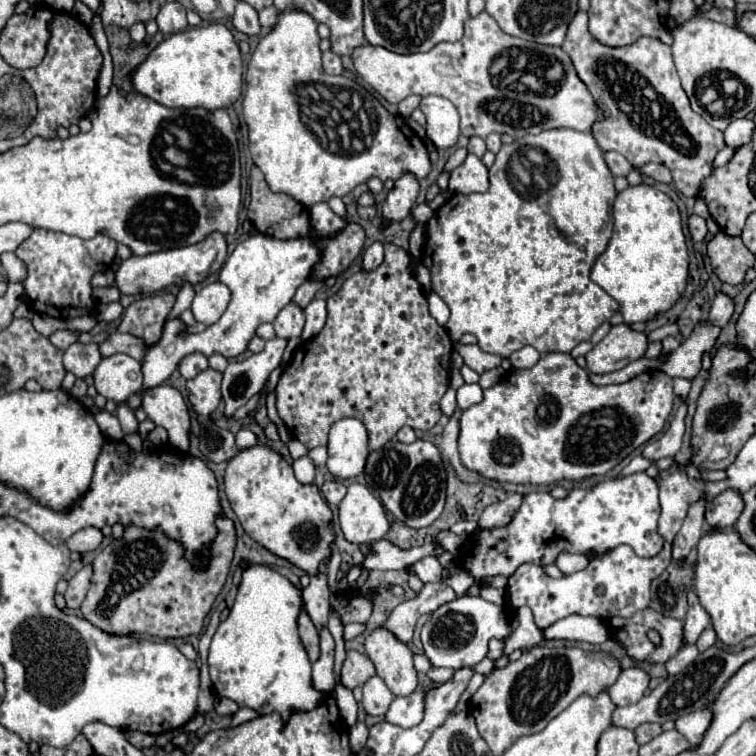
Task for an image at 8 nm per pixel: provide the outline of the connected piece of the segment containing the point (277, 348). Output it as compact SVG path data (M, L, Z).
M271 339L261 353L255 353L243 361L231 361L223 371L221 395L225 401L225 415L231 417L241 405L245 405L255 393L263 389L271 371L281 363L285 339Z

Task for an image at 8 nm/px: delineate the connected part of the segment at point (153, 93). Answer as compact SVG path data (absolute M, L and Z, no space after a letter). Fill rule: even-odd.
M223 23L189 27L161 41L135 69L131 83L141 95L175 109L225 109L241 97L243 59L233 33Z

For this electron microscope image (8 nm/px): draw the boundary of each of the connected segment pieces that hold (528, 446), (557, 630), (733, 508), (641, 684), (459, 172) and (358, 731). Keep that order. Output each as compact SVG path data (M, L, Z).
M547 353L543 355L535 367L531 369L519 369L511 375L507 375L503 381L499 381L497 385L485 389L485 399L469 409L463 411L461 419L459 419L459 457L461 457L461 463L465 469L469 471L475 471L487 479L493 479L493 481L499 481L499 483L515 483L515 485L551 485L551 483L557 483L557 481L583 481L587 477L601 477L605 473L609 473L617 463L621 463L629 453L633 453L639 445L643 445L645 441L649 441L653 435L657 435L663 427L665 427L665 421L673 409L673 399L675 399L675 393L673 393L673 379L669 375L665 375L663 371L651 371L651 373L643 373L643 375L637 375L635 379L627 381L627 383L621 383L621 385L607 385L607 387L597 387L589 381L585 369L581 369L575 359L567 353Z
M569 615L567 619L559 619L551 627L545 629L545 639L565 639L565 641L585 641L591 645L605 643L609 639L609 631L605 621L583 615Z
M727 489L707 505L705 509L707 527L721 531L731 529L735 525L735 519L739 519L741 511L743 511L741 493L735 489Z
M639 667L623 669L613 687L609 687L609 697L617 707L631 705L645 695L647 687L649 687L649 675L643 669Z
M467 155L467 159L451 171L447 193L485 193L489 189L487 167L479 157Z
M357 723L357 725L351 727L351 731L349 731L349 741L351 741L353 753L359 753L359 751L363 749L367 737L369 737L369 729L367 729L365 723Z

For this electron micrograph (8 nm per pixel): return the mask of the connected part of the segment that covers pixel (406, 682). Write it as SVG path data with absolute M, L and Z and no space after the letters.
M379 627L375 629L367 639L365 639L365 655L373 661L377 675L385 681L385 685L389 687L389 691L393 695L411 695L417 687L417 671L413 667L413 653L405 643L399 643L399 639L395 639L395 635L391 635L391 631Z

